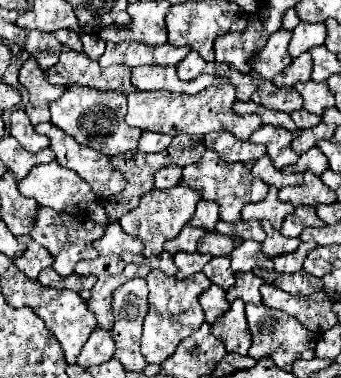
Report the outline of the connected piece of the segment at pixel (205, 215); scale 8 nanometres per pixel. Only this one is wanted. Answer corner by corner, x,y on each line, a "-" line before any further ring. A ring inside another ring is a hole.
202,200
202,202
198,202
196,212
194,212
194,216
190,218
190,224
212,232
218,220
220,220
220,218
218,218
218,204
212,204
212,202
204,202
204,200

